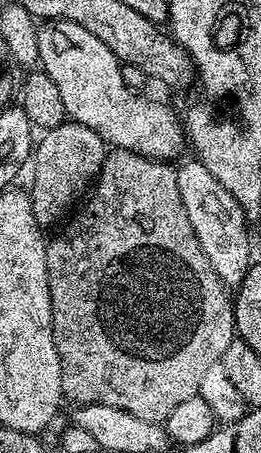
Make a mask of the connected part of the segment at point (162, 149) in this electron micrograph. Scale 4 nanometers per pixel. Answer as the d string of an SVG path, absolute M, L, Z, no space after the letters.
M53 20L39 29L38 43L41 69L52 76L60 92L60 100L64 100L67 119L87 125L102 137L107 147L131 150L159 160L179 157L177 154L182 150L184 135L180 118L178 122L177 116L164 103L153 102L145 98L145 93L127 88L122 66L108 44L96 40L96 36L92 36L88 28L80 28L80 24Z

